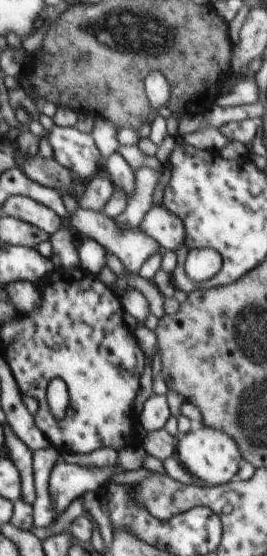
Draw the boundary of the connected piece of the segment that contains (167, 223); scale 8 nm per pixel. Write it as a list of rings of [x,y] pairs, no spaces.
[[[157,204],[145,214],[139,227],[159,242],[161,248],[176,252],[186,238],[181,218],[174,216],[163,204]]]

